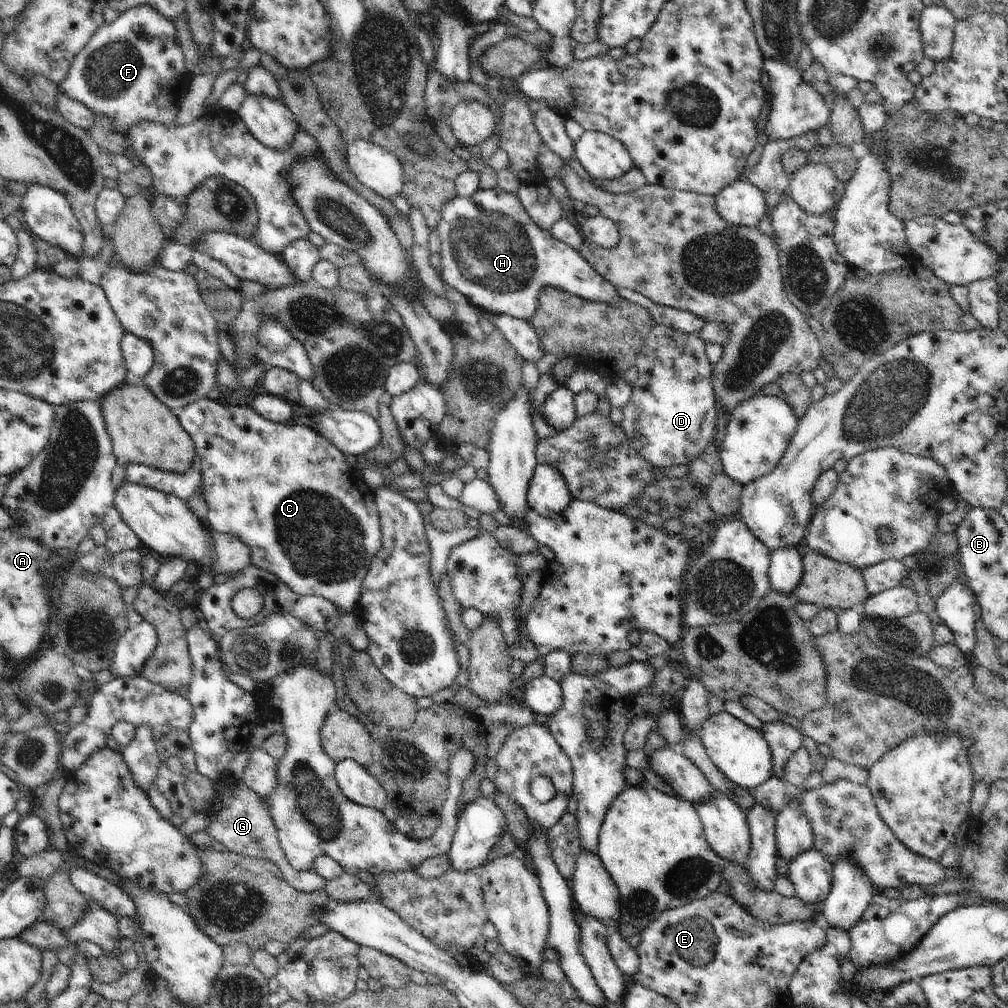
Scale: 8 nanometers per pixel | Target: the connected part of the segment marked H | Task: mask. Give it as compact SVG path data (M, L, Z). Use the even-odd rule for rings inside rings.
M500 186L477 188L471 197L457 194L446 201L441 208L436 232L441 238L441 280L464 294L474 307L484 312L507 314L515 319L529 321L538 306L541 290L547 286L594 302L612 304L625 300L617 288L600 276L576 249L556 239L549 230L537 227L522 206L517 193L508 193Z

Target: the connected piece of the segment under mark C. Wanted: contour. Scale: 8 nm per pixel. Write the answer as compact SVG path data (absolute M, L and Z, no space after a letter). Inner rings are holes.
M209 397L201 398L183 409L174 410L182 428L190 435L196 448L195 462L199 465L201 474L200 495L208 505L206 524L212 532L226 533L237 536L238 540L249 546L251 550L251 564L258 568L270 571L278 576L284 584L290 587L292 592L300 595L316 595L326 598L339 610L339 613L352 613L359 603L363 582L369 571L372 559L383 545L381 522L378 507L375 501L375 491L370 489L364 482L362 471L357 467L349 467L345 454L340 452L331 442L327 441L320 433L312 427L304 425L283 425L273 423L260 416L260 413L249 406L224 406Z

